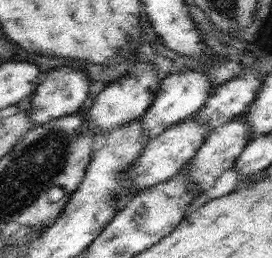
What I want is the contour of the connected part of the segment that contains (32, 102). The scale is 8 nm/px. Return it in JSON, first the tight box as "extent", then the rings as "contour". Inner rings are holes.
{"extent":[25,67,89,125],"contour":[[[59,67],[51,69],[45,79],[41,79],[25,104],[32,122],[43,125],[86,108],[89,102],[87,73]]]}

